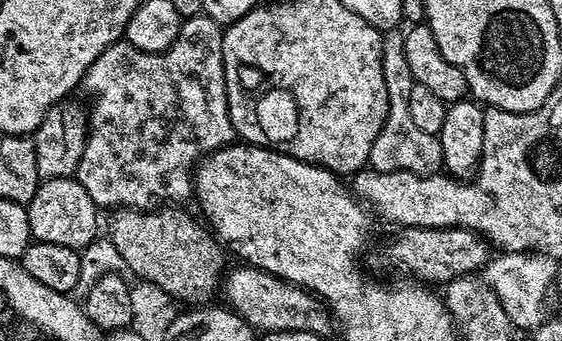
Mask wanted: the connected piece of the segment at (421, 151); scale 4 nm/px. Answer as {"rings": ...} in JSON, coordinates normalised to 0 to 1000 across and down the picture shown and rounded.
{"rings":[[[689,94],[680,103],[680,114],[678,199],[689,249],[692,317],[685,364],[678,375],[671,411],[664,411],[664,434],[657,446],[658,496],[671,504],[726,499],[737,510],[751,513],[783,507],[788,499],[788,437],[779,402],[763,387],[749,387],[749,375],[742,375],[742,364],[735,364],[735,340],[728,340],[728,270],[735,249],[735,232],[728,211],[728,188],[721,179],[717,100]]]}

